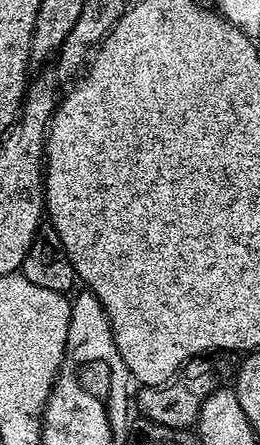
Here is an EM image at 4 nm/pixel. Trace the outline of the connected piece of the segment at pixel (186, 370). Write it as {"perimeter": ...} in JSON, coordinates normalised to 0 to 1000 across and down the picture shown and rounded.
{"perimeter":[[[835,793],[815,802],[800,796],[758,798],[746,807],[727,807],[650,858],[619,861],[604,870],[546,867],[542,881],[531,888],[523,881],[519,888],[523,921],[531,915],[554,939],[612,955],[700,964],[738,962],[781,919],[781,901],[796,901],[808,883],[869,858],[865,849],[877,843],[885,849],[900,840],[904,825],[900,818],[881,818],[881,807],[885,800],[865,793]]]}

